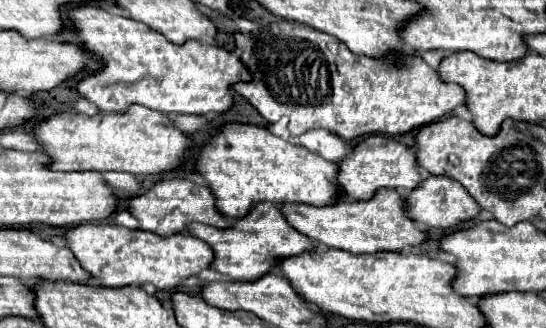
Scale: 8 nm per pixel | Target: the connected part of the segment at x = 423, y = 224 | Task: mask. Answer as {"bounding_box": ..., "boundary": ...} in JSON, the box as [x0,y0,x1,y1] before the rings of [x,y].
{"bounding_box":[404,174,480,230],"boundary":[[[428,174],[420,182],[420,186],[416,186],[416,190],[410,190],[404,196],[404,210],[416,222],[420,230],[428,230],[428,228],[454,230],[454,228],[460,228],[462,222],[472,220],[480,212],[480,206],[470,198],[464,186],[460,186],[460,182],[456,182],[454,178]]]}

